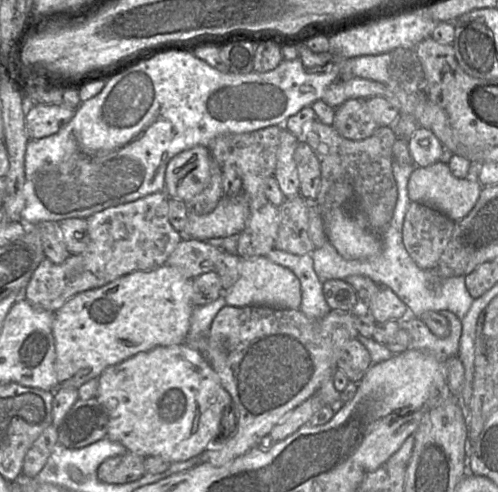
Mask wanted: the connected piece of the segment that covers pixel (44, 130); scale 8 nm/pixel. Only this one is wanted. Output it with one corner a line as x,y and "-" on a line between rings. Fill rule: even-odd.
35,104
25,116
29,139
41,139
57,133
74,117
75,111
61,105

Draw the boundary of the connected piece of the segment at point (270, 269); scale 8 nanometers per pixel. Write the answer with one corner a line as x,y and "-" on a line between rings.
251,257
240,258
238,271
238,280
228,291
225,291
227,306
267,306
280,309
300,309
300,281
288,268
273,263
267,257

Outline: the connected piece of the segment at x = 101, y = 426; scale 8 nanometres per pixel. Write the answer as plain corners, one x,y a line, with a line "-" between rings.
96,398
78,399
57,427
57,443
79,449
107,436
108,415

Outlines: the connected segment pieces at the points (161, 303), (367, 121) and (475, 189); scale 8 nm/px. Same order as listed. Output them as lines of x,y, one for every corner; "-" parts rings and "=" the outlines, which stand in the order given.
162,265
148,271
135,271
99,288
76,294
54,313
55,372
58,388
78,388
97,378
107,367
158,346
173,346
187,340
193,304
193,279
179,269
=
349,99
336,108
332,126
350,140
368,138
379,127
368,111
365,99
=
438,161
428,167
415,168
408,181
408,196
411,202
432,207
457,222
472,210
482,188
478,179
456,178
448,164

